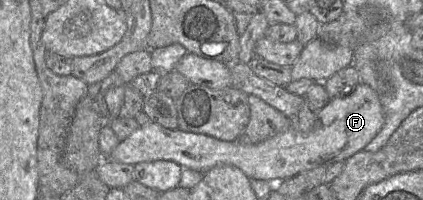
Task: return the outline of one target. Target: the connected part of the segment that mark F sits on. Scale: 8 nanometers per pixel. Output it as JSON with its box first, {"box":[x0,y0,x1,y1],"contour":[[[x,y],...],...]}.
{"box":[108,83,385,182],"contour":[[[364,83],[358,84],[350,93],[331,98],[331,100],[316,113],[316,121],[308,132],[296,130],[293,126],[256,144],[244,144],[238,140],[224,141],[205,134],[168,129],[160,124],[149,122],[140,125],[127,138],[121,140],[108,158],[125,163],[136,164],[145,161],[171,160],[182,168],[193,169],[202,173],[218,165],[231,165],[242,170],[250,179],[279,182],[300,172],[318,166],[330,166],[337,161],[345,161],[353,154],[363,151],[372,141],[385,123],[385,116],[377,93]]]}

